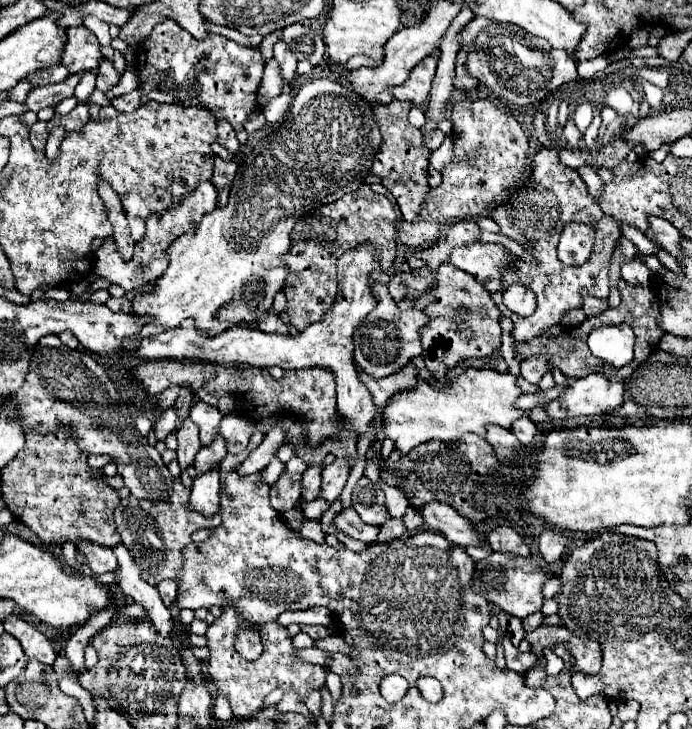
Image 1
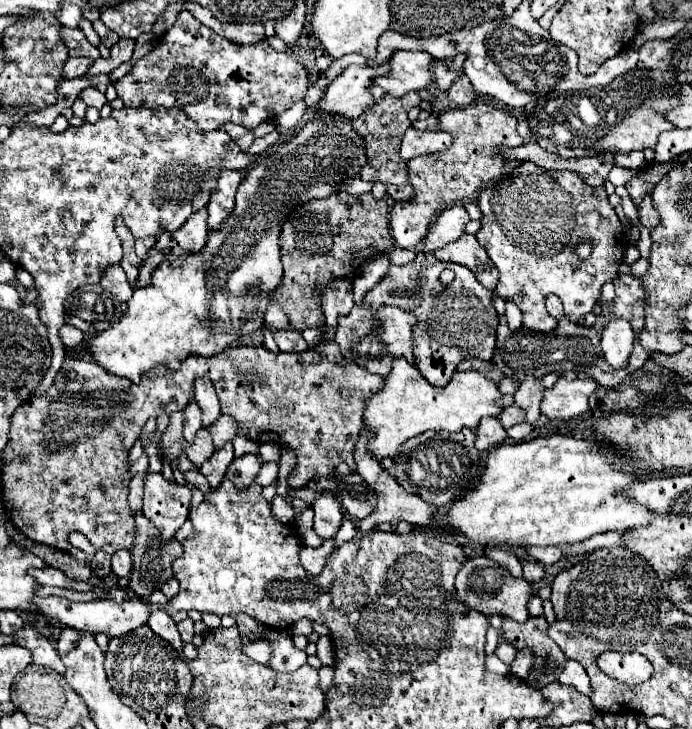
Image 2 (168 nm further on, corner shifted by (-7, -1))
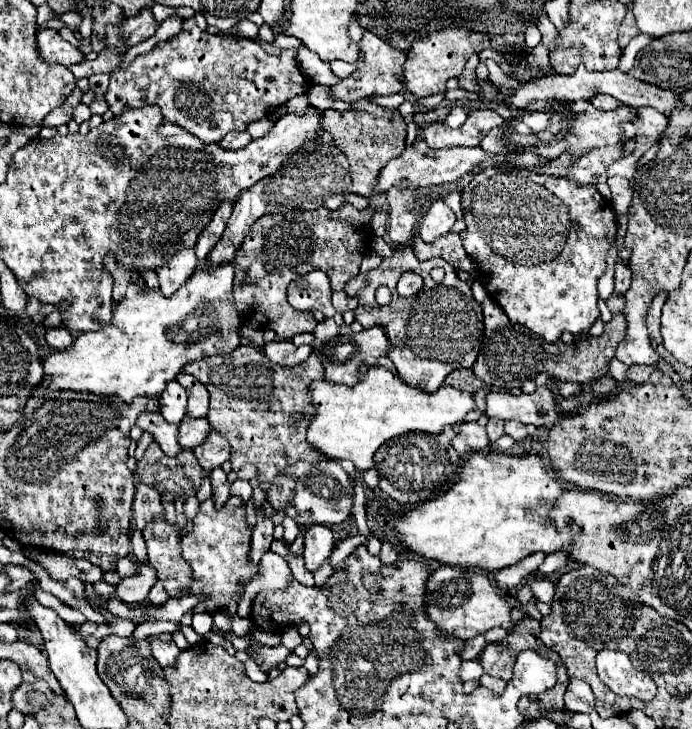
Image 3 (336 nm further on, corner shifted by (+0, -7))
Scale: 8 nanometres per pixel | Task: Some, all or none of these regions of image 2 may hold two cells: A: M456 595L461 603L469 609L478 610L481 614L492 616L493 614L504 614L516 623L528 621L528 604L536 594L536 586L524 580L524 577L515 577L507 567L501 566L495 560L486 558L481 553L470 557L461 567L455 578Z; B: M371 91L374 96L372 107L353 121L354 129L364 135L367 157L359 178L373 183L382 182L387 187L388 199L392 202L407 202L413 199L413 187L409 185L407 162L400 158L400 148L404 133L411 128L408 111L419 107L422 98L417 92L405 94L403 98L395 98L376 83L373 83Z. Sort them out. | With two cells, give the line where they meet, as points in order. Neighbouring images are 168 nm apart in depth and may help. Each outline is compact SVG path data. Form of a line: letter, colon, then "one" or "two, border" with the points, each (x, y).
A: one
B: one

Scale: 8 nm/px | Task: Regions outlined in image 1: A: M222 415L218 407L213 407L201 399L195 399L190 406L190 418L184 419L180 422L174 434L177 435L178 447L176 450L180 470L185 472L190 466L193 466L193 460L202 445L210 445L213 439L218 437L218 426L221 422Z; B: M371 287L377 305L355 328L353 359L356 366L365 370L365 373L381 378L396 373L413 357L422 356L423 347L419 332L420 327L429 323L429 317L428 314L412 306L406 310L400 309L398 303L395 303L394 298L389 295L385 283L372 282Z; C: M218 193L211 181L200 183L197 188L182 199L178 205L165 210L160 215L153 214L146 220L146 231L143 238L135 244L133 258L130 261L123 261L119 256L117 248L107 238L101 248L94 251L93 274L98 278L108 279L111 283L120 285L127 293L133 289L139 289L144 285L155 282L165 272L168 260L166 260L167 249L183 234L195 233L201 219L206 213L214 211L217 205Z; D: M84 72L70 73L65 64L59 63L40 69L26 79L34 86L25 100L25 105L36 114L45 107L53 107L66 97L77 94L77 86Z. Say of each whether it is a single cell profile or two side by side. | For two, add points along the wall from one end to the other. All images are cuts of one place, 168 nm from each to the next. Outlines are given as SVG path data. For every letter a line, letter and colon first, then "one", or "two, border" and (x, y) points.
A: two, border (190, 417), (198, 426), (199, 439), (202, 444)
B: one
C: one
D: two, border (70, 73), (62, 81), (34, 87)

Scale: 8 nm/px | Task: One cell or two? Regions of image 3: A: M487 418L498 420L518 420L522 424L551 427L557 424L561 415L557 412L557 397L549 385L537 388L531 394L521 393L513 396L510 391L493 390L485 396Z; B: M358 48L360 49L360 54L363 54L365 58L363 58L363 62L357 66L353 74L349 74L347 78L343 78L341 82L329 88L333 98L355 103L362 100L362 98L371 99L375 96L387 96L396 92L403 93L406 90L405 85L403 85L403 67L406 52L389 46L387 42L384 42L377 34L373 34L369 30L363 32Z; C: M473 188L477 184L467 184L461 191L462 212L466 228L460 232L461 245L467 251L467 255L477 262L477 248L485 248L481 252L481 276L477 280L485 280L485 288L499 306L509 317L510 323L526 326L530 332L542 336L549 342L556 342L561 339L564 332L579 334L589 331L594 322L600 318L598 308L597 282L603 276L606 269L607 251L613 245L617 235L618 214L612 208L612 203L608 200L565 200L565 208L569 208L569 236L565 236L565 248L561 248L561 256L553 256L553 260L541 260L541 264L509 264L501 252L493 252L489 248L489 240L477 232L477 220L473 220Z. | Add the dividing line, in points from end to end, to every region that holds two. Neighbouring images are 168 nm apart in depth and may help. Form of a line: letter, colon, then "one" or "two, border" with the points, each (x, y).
A: one
B: one
C: one

